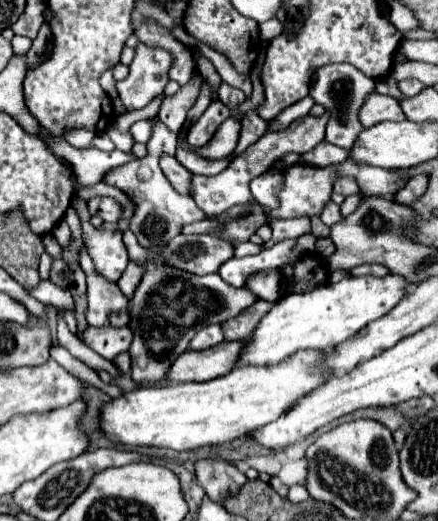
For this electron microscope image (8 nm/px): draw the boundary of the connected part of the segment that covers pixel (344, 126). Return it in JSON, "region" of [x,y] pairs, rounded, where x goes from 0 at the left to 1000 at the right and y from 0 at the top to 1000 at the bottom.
{"region":[[[749,123],[744,131],[731,131],[721,138],[721,154],[712,161],[712,188],[735,200],[740,207],[767,207],[767,226],[753,226],[744,238],[744,269],[753,276],[767,276],[776,284],[804,284],[817,257],[831,250],[817,215],[831,200],[831,192],[858,173],[858,157],[849,150],[836,150],[822,134],[813,134],[799,123]]]}

